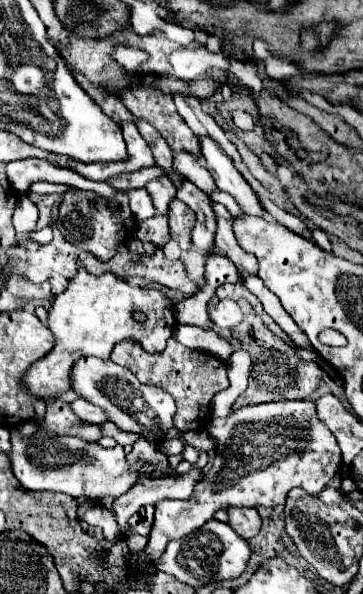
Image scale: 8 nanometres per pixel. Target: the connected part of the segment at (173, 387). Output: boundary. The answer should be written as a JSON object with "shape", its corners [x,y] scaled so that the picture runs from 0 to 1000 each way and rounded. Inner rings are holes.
{"shape":[[[342,572],[336,576],[336,599],[309,599],[303,606],[364,623],[391,646],[413,646],[413,650],[435,650],[435,653],[457,657],[485,673],[479,717],[501,727],[567,721],[573,710],[579,710],[579,673],[584,673],[584,667],[595,660],[628,653],[623,613],[606,603],[595,603],[573,593],[523,589],[501,579],[490,579],[485,572],[468,572],[457,589],[430,593],[430,596],[408,596],[375,576]]]}

